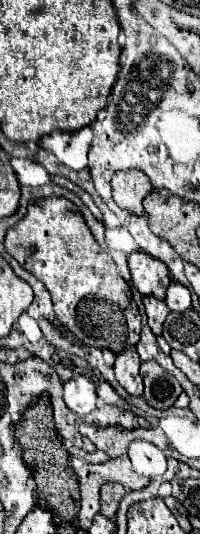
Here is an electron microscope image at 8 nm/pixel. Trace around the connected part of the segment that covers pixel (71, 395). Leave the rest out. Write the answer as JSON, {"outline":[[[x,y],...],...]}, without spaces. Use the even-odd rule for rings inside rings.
{"outline":[[[74,376],[64,382],[64,402],[78,416],[86,416],[96,408],[96,386],[86,376]]]}

